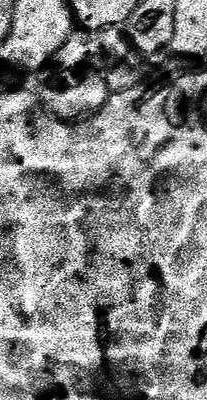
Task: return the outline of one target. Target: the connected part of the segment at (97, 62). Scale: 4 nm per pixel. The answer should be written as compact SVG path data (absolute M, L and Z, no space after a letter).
M90 30L71 32L64 46L60 46L57 54L46 63L41 72L37 73L38 103L47 112L59 118L78 118L83 114L93 113L108 99L106 72L102 64L104 65L104 57L97 35Z

